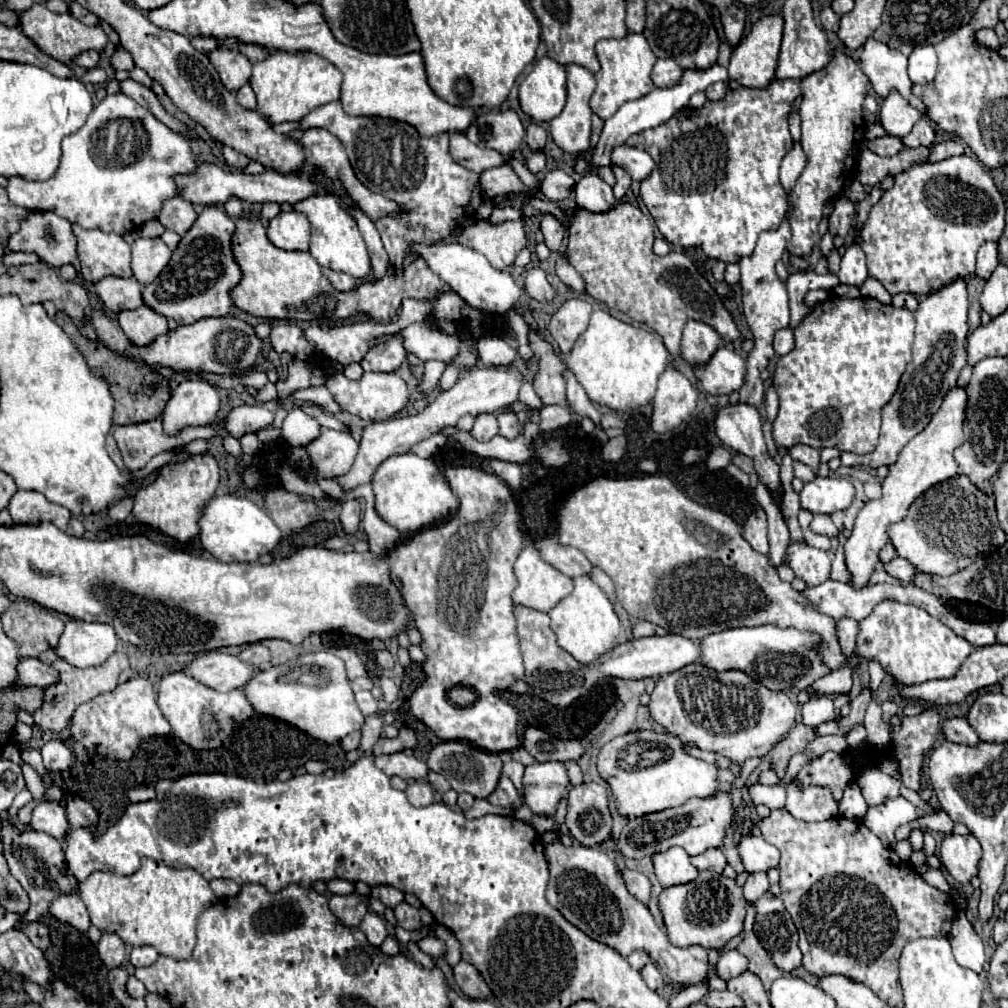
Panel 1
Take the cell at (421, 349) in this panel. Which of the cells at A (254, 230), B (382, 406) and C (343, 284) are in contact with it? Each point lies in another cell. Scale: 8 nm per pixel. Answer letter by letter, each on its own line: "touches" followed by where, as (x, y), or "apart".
A: touches (448, 333)
B: apart
C: apart

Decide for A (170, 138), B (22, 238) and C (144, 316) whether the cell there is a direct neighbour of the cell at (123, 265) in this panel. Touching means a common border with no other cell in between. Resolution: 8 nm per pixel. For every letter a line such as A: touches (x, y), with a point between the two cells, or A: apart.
A: touches (96, 228)
B: touches (75, 241)
C: apart

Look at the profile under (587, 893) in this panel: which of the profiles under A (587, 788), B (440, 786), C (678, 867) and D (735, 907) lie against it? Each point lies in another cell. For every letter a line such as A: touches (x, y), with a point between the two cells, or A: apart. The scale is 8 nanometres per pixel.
A: touches (585, 845)
B: apart
C: apart
D: touches (682, 946)

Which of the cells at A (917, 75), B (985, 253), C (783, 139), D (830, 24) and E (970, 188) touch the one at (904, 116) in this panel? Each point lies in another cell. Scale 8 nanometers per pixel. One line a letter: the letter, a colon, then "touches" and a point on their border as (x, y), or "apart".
A: apart
B: apart
C: apart
D: apart
E: apart

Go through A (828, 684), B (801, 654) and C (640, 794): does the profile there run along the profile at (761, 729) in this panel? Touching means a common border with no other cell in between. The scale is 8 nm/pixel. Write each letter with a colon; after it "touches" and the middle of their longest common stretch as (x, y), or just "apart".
A: apart
B: touches (746, 674)
C: touches (675, 735)

